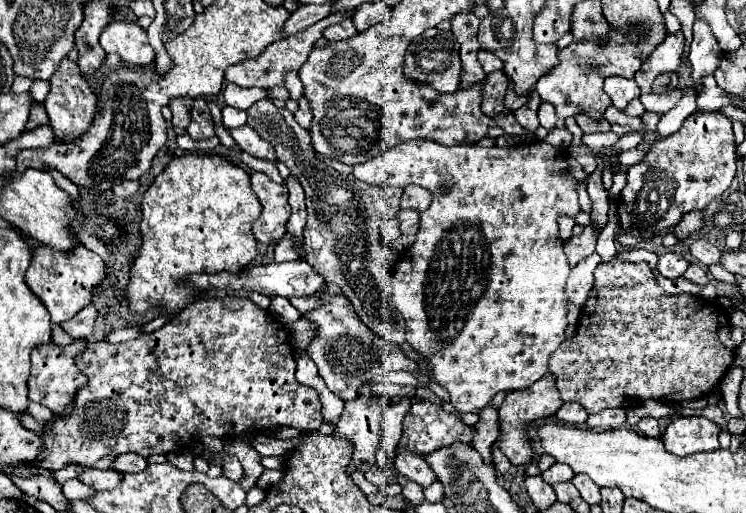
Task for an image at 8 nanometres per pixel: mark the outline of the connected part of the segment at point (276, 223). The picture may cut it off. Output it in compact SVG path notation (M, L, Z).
M252 172L250 178L252 190L262 204L262 214L252 224L252 234L262 244L278 244L286 234L286 222L290 218L288 192L284 192L284 184L274 184L262 172Z

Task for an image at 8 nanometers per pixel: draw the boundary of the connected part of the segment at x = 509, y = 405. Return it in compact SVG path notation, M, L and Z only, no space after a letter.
M550 374L544 376L544 380L538 380L536 384L528 386L526 390L514 390L504 398L504 402L498 408L500 434L498 434L496 442L498 442L498 448L504 452L504 456L514 466L528 466L536 458L536 452L530 446L530 436L526 434L528 424L548 418L548 416L554 416L562 404L564 402L560 400L560 396L556 392L556 386L554 386L554 380L550 378Z

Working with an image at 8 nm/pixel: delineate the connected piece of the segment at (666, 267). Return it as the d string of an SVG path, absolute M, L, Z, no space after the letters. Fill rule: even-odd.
M668 252L658 258L658 272L664 278L680 278L686 268L688 268L688 262L680 254Z

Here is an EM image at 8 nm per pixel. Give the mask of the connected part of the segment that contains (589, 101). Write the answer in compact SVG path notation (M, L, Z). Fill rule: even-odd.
M612 32L612 40L608 46L598 46L592 42L584 44L570 44L568 48L558 52L558 68L552 70L544 80L538 80L536 90L540 92L542 100L548 100L556 106L558 118L570 118L570 116L590 116L592 120L604 120L606 108L612 104L610 96L604 94L602 84L606 76L626 76L634 78L634 74L640 70L640 60L636 60L636 44L632 40L624 40L620 32Z

